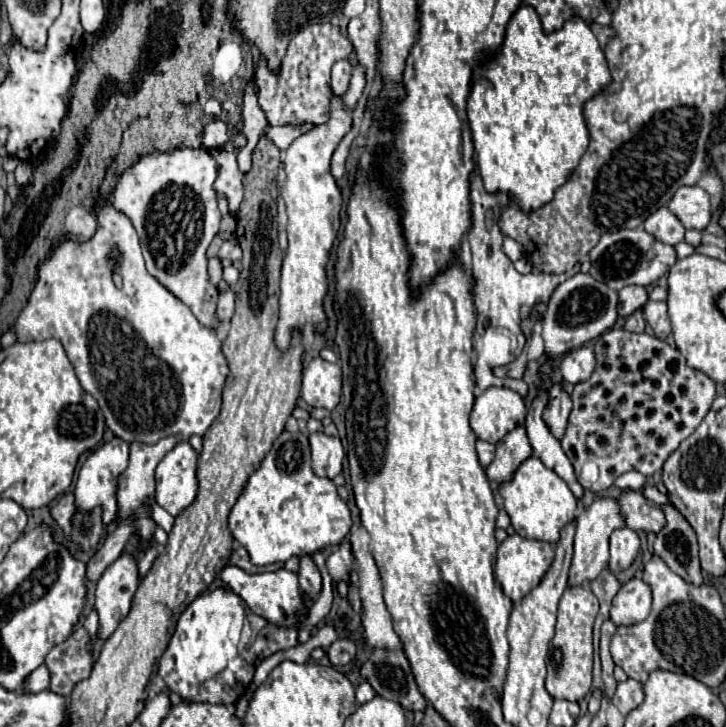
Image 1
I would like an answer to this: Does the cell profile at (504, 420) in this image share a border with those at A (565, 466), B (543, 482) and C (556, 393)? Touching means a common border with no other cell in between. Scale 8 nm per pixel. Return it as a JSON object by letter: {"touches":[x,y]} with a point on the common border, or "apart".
{"A":{"touches":[525,417]},"B":"apart","C":"apart"}

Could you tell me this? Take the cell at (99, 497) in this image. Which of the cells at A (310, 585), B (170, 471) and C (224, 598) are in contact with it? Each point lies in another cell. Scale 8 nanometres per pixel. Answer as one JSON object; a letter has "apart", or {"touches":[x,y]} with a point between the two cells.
{"A":"apart","B":"apart","C":"apart"}

